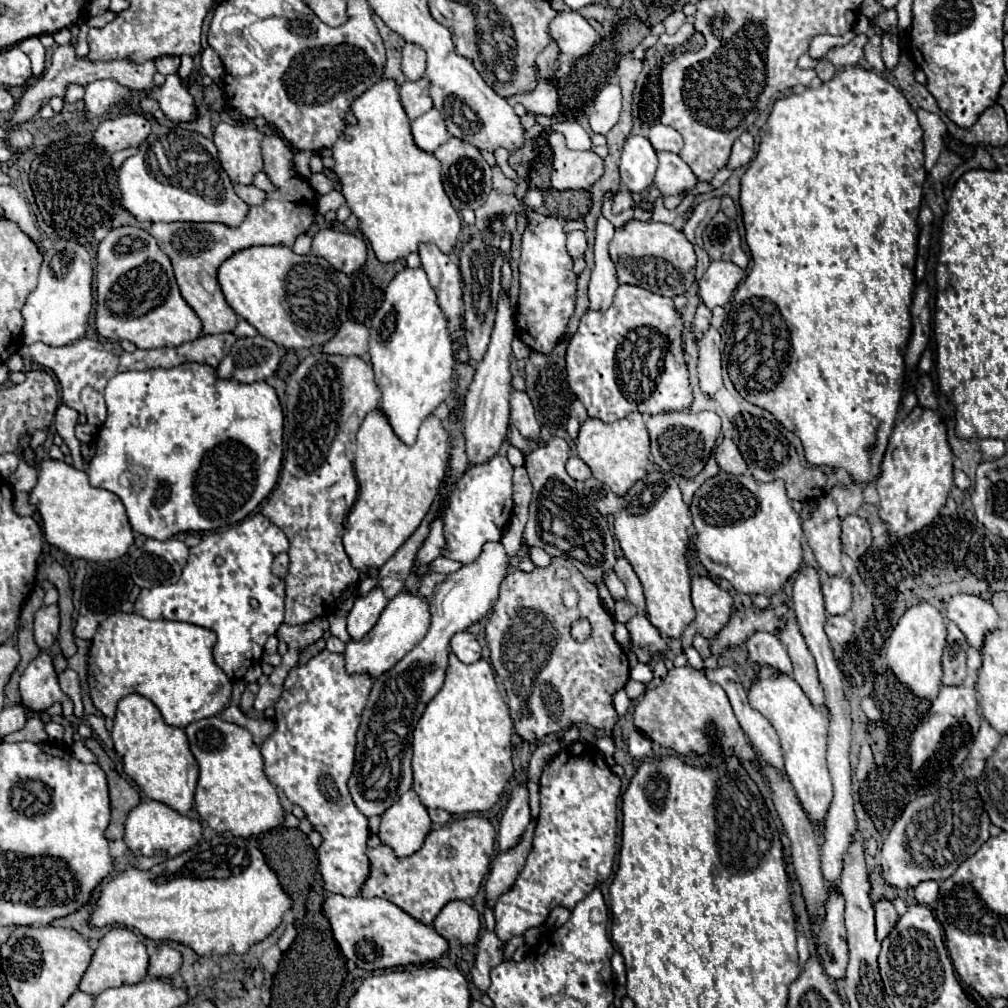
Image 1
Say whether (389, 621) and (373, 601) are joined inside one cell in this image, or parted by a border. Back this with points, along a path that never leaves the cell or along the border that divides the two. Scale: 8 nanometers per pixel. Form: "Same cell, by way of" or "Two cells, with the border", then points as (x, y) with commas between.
Two cells, with the border (351, 641), (360, 641), (376, 626), (389, 601)

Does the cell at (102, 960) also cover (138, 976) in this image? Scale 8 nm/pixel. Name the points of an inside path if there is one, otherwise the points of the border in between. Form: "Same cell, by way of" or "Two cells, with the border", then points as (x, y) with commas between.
Same cell, by way of (133, 970)

